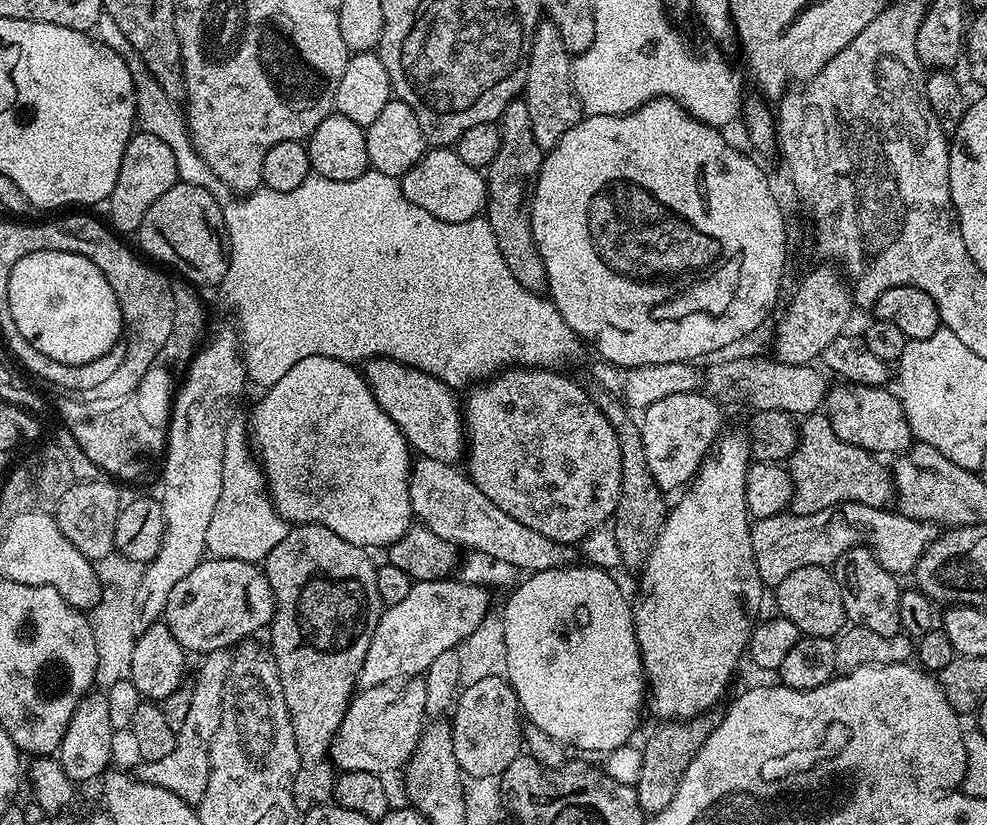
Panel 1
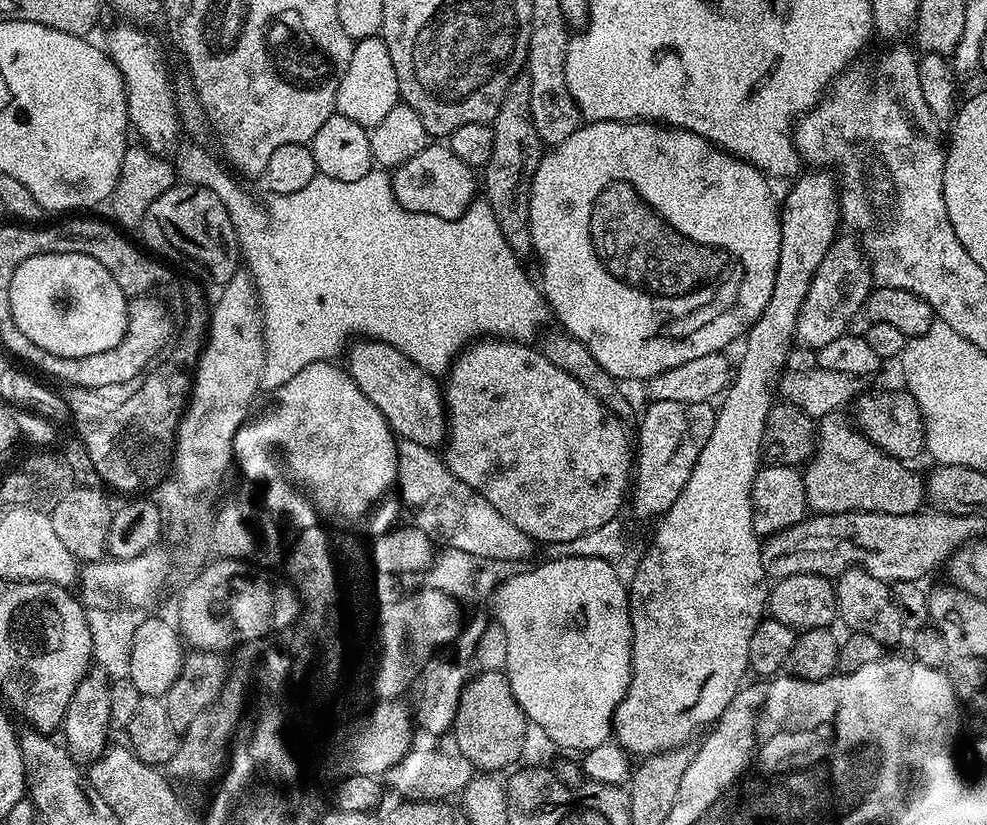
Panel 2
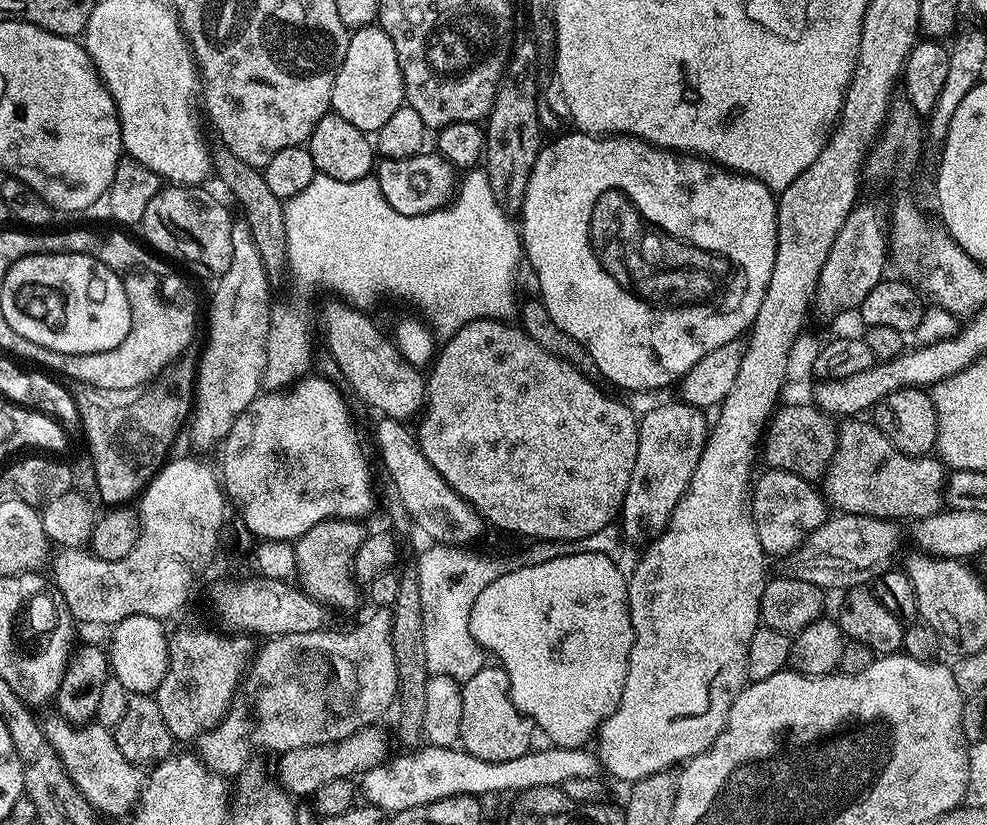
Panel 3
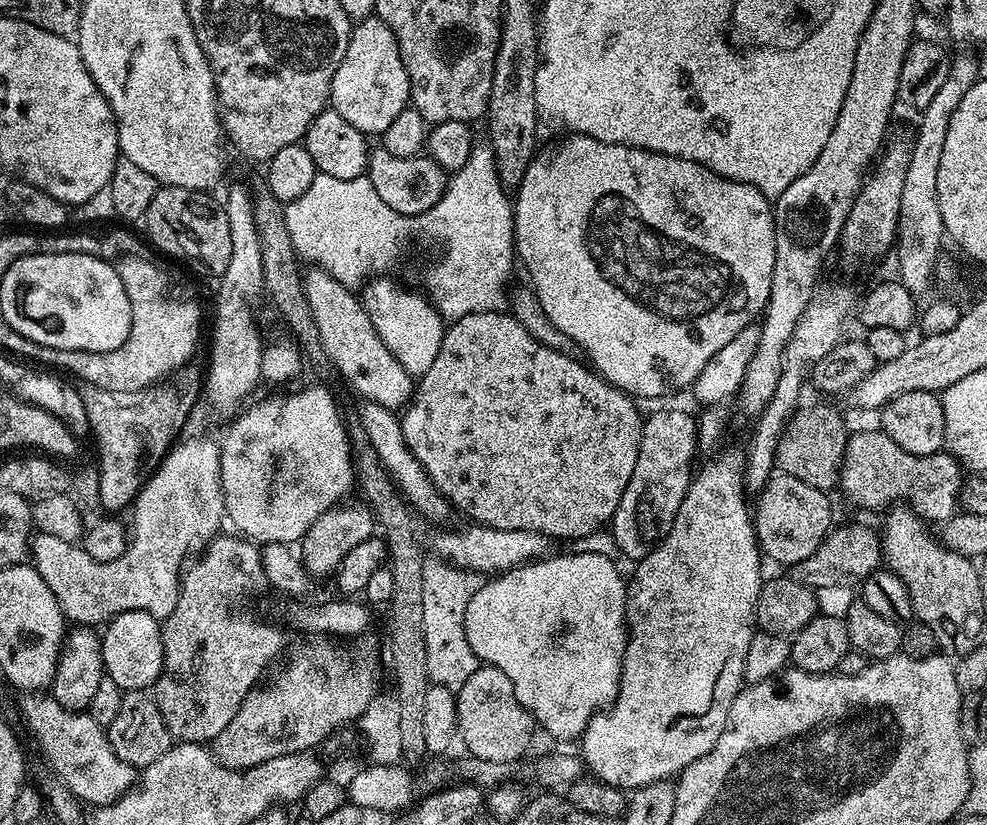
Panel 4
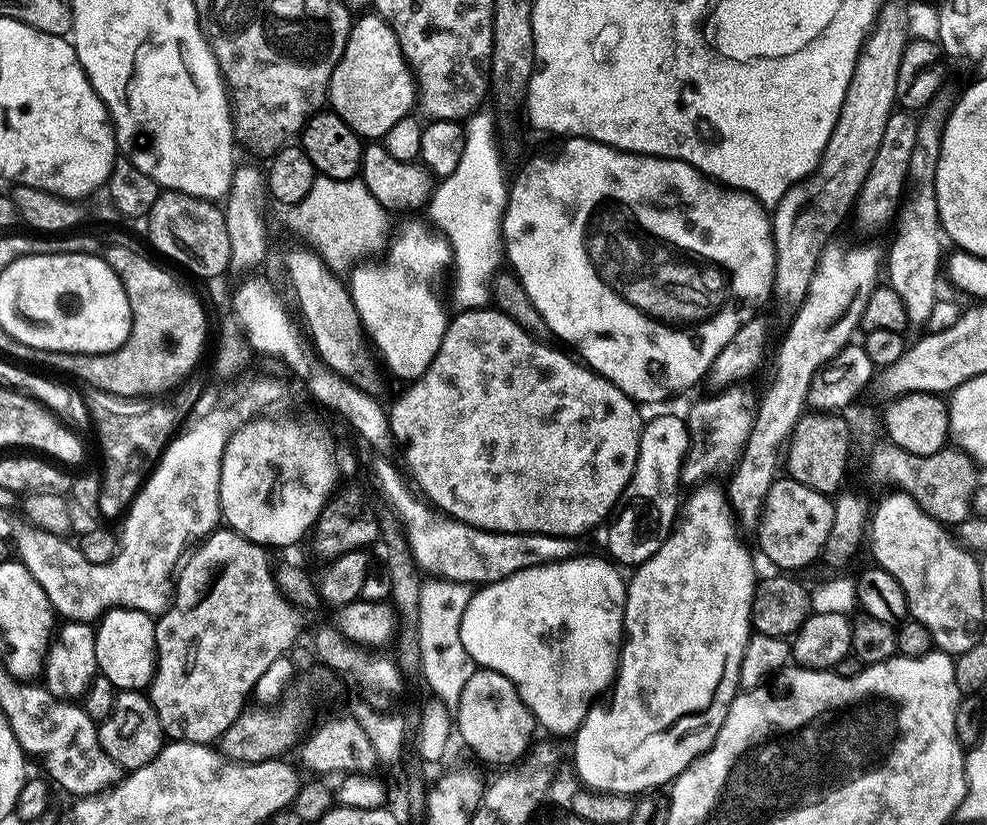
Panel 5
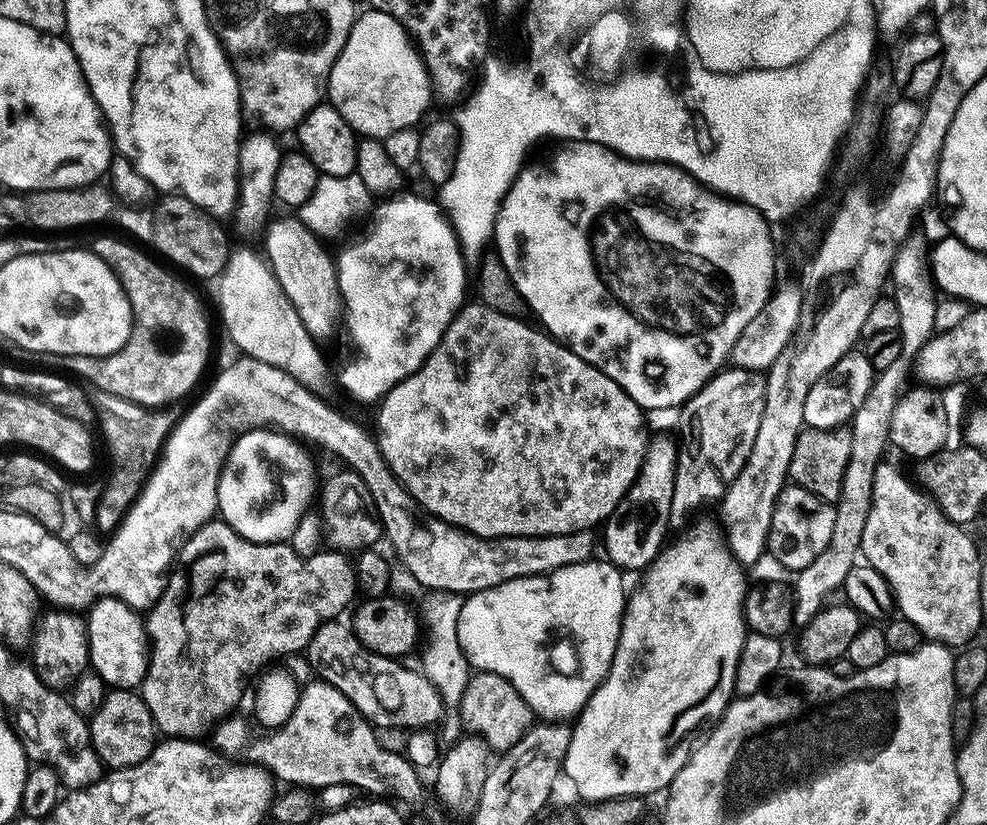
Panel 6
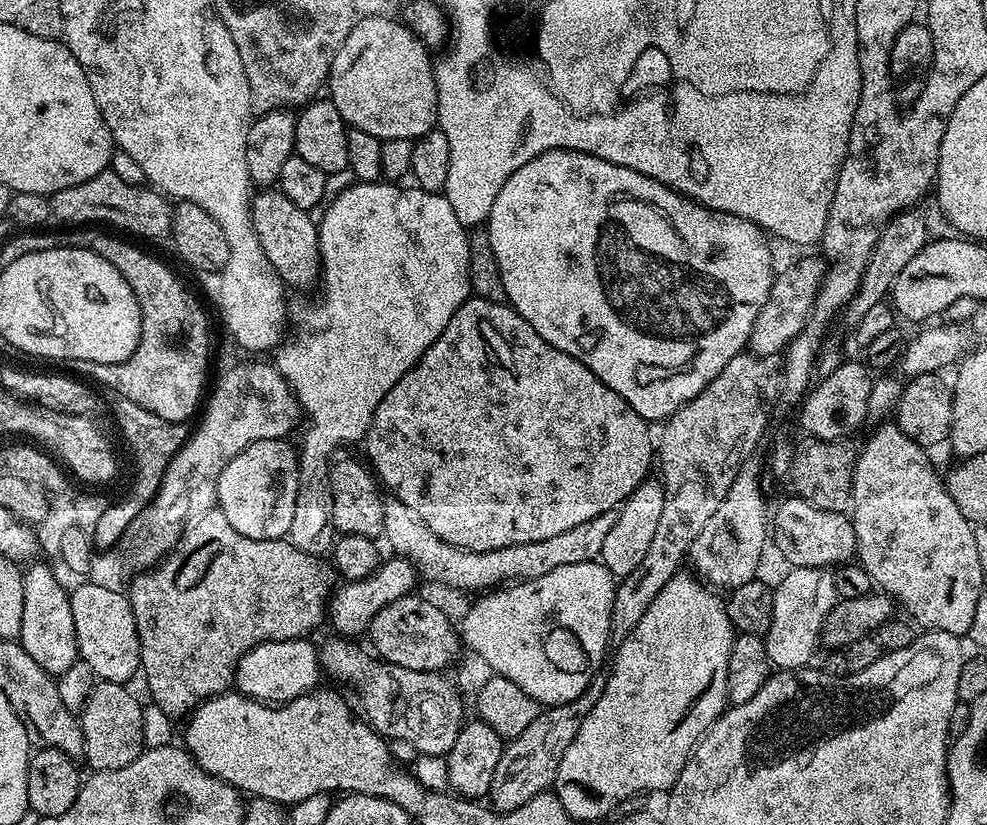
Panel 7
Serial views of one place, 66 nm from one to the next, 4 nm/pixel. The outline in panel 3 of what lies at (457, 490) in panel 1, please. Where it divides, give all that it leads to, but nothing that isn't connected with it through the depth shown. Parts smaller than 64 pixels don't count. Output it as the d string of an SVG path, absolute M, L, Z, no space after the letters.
M381 417L379 422L376 444L380 458L388 472L387 477L397 485L402 503L413 525L416 524L433 543L459 546L472 544L486 527L481 514L430 464L420 448L417 435L413 431L411 433L403 421Z

